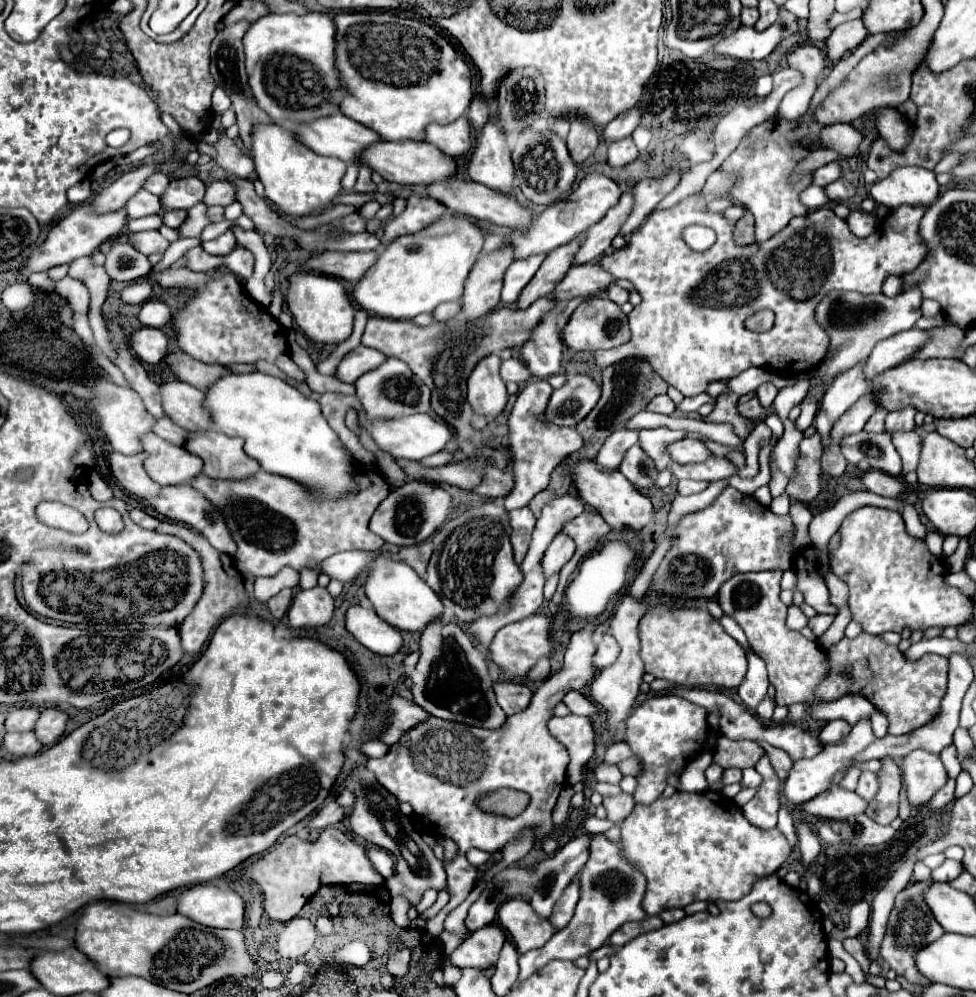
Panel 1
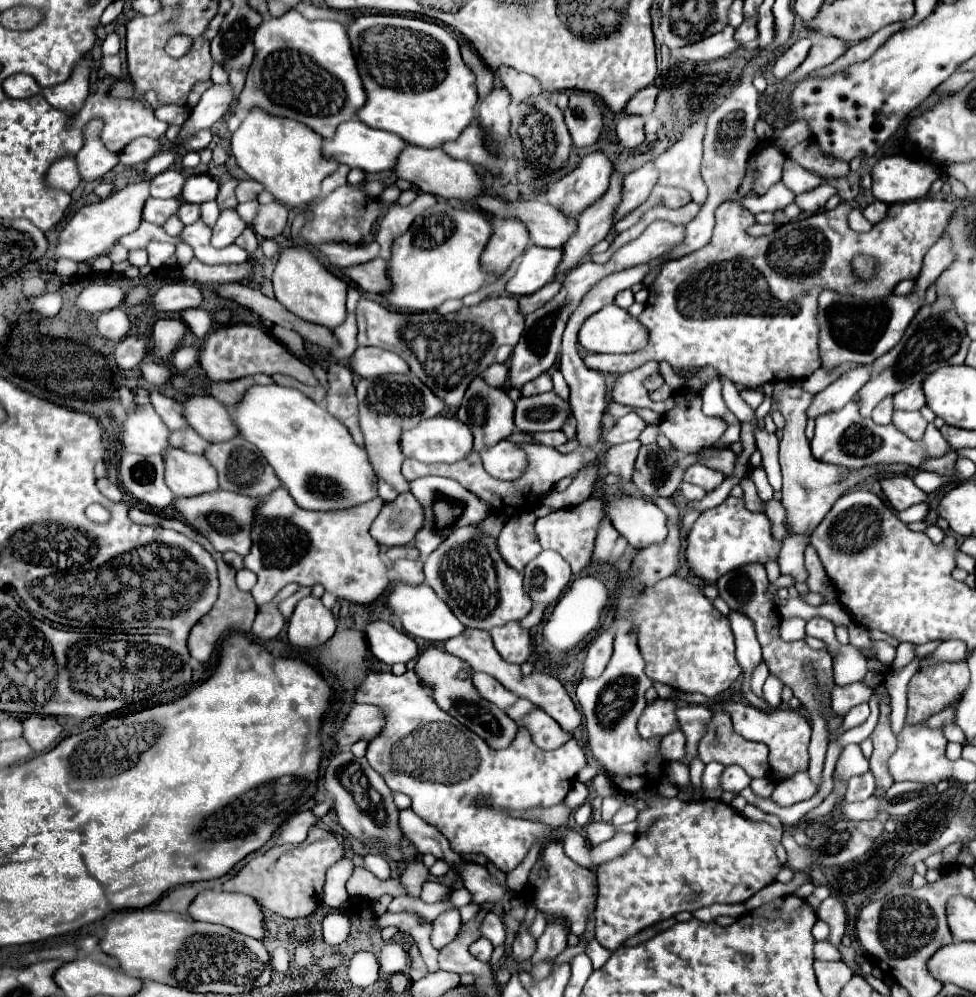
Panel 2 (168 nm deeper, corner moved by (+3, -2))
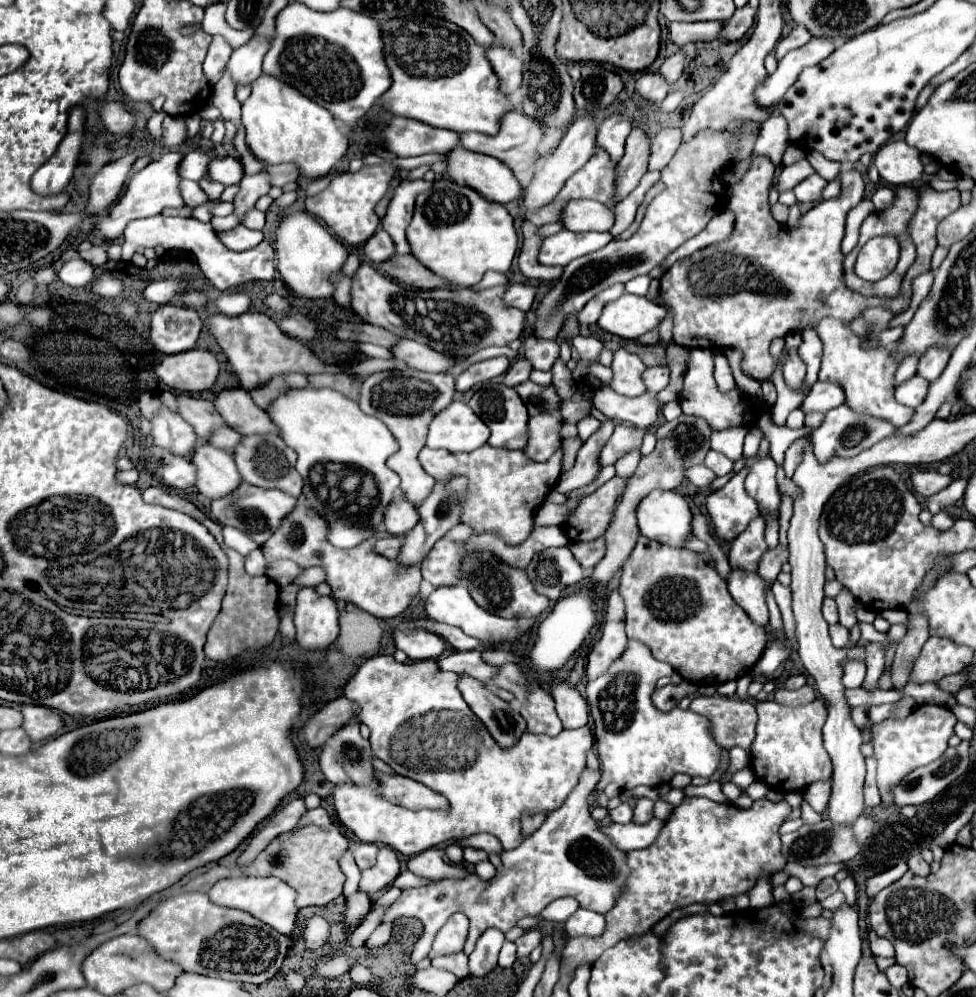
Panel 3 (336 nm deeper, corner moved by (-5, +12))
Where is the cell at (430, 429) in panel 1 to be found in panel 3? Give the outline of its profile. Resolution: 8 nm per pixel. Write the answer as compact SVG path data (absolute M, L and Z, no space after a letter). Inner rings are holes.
M453 401L431 421L427 447L445 449L449 453L469 453L483 447L489 433L489 427L467 403Z

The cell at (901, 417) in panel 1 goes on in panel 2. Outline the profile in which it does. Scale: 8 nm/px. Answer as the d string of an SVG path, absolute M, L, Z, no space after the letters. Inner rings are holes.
M913 383L911 387L899 391L893 397L893 409L895 411L917 411L925 405L925 395L921 389L921 383Z

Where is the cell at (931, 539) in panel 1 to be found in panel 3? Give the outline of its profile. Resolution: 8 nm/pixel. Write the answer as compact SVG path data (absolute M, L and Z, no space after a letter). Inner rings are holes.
M941 511L941 513L937 513L937 515L933 517L933 527L935 527L937 531L947 531L953 523L955 523L953 517L949 517L945 511Z

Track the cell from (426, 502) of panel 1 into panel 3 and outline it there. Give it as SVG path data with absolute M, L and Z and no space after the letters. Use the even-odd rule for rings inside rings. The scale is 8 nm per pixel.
M397 493L385 513L387 533L401 537L401 535L409 533L417 525L417 521L419 521L419 513L417 513L415 505L411 501L407 501L405 495Z

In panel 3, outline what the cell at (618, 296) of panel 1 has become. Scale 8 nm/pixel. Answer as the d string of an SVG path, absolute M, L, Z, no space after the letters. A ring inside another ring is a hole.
M647 275L635 277L625 285L625 289L627 289L627 293L633 293L633 295L645 295L649 289L649 281L651 281L651 277L647 277Z

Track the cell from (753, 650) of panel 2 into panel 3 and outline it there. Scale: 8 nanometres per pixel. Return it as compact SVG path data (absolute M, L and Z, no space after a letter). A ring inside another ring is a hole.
M731 569L727 575L731 597L747 611L757 625L767 625L769 611L765 603L765 583L757 573L743 573L743 569Z

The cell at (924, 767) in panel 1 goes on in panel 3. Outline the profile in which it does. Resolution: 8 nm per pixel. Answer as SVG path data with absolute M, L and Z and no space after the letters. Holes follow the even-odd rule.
M921 705L903 721L883 719L871 725L871 745L877 759L877 787L883 807L895 807L891 801L891 785L897 785L907 773L939 759L947 749L947 739L953 735L957 717L943 705Z

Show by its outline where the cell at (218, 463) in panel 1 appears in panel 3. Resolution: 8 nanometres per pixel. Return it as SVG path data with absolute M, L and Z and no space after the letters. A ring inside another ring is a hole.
M247 435L235 449L235 463L245 483L263 489L281 489L291 497L299 497L303 487L303 479L295 469L295 461L295 451L289 449L277 435Z

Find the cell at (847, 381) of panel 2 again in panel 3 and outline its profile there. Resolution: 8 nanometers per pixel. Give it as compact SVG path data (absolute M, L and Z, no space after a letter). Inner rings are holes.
M817 381L811 391L807 393L803 405L801 405L801 411L807 415L807 413L813 413L813 411L819 411L819 413L827 413L839 405L845 403L845 393L843 389L837 385L837 383L823 383L823 381Z

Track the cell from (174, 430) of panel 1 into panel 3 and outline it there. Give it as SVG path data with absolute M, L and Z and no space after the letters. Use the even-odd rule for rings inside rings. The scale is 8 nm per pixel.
M223 427L223 429L219 429L219 431L215 431L211 435L209 443L215 445L215 447L221 447L223 451L233 453L235 451L235 445L239 445L239 439L243 439L243 437L237 431L233 431L231 427Z

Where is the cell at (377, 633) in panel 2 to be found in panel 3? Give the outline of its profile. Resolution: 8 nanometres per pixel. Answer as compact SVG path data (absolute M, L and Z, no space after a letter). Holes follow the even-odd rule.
M403 623L399 629L395 629L393 637L397 649L405 651L415 661L437 659L447 649L447 643L439 635L417 629L413 623Z

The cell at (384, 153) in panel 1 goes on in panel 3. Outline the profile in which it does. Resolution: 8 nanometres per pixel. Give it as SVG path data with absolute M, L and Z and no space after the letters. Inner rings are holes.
M463 147L451 151L449 161L447 161L447 177L453 179L453 181L457 181L459 185L467 185L467 187L475 189L485 199L501 203L501 205L517 201L523 195L523 185L517 181L517 177L511 173L511 169L507 169L507 165L503 165L503 161L499 161L495 157L481 155L481 153L467 151Z

